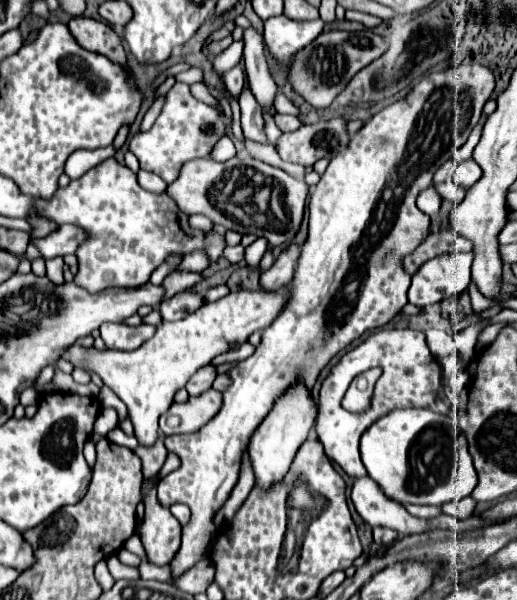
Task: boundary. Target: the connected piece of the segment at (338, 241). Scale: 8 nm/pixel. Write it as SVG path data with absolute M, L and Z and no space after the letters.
M460 64L456 68L434 72L418 82L404 100L398 100L372 116L362 126L362 130L352 136L348 150L328 164L308 204L308 240L302 244L302 254L294 280L288 286L288 300L282 314L266 330L262 330L262 342L256 352L230 370L232 384L224 392L224 404L220 412L194 434L176 434L164 438L166 448L180 456L182 466L160 480L158 500L166 508L170 504L182 502L192 510L190 522L182 528L178 554L170 562L172 578L184 574L208 554L214 536L212 516L222 508L234 484L238 482L242 452L246 450L252 432L272 410L276 398L298 378L302 378L306 386L312 388L318 372L330 362L334 354L338 354L354 338L360 338L366 330L388 324L408 302L406 292L410 286L410 276L402 268L402 258L412 254L424 242L430 228L430 218L418 210L416 196L432 184L432 176L444 164L444 158L454 158L458 148L468 140L468 134L478 122L482 106L490 98L492 90L494 74L480 64Z

